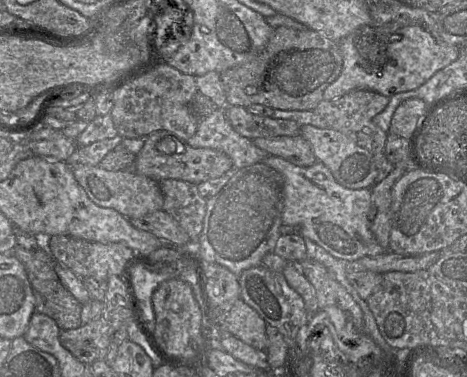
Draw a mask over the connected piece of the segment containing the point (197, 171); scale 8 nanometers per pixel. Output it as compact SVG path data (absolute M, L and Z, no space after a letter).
M159 130L146 137L142 150L136 155L134 161L135 171L143 176L149 177L157 182L164 179L176 179L192 184L219 178L230 174L234 170L231 159L223 152L211 148L194 148L185 143L182 153L165 154L158 150L159 141L167 135L174 135L166 130Z

